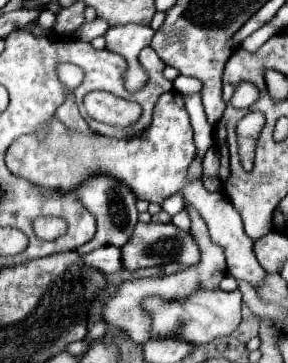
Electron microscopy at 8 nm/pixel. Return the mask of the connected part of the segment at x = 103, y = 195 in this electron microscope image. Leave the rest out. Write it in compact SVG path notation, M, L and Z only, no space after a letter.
M103 175L93 177L87 183L83 183L77 189L77 195L81 197L81 203L85 205L85 209L89 209L95 215L95 219L97 219L97 233L95 233L95 237L89 243L79 245L73 251L83 255L83 253L91 253L93 249L105 247L105 245L123 247L129 241L129 237L133 235L133 229L135 229L135 223L137 223L137 209L135 209L135 201L137 199L135 199L135 195L125 185L117 183L111 177L103 177Z

